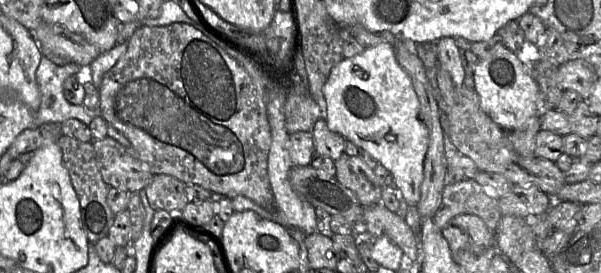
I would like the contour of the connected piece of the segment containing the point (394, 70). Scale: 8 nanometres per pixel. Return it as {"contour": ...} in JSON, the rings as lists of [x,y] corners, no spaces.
{"contour":[[[381,42],[362,53],[343,59],[331,71],[323,88],[328,128],[368,151],[392,175],[394,187],[408,206],[417,205],[421,195],[424,160],[429,134],[420,119],[419,100],[407,72],[399,64],[394,46]]]}

